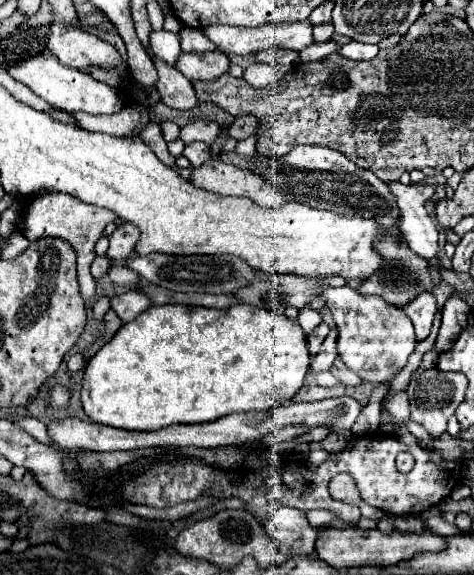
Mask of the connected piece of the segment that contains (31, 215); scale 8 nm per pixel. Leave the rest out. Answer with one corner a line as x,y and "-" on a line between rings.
45,193
45,195
33,197
27,203
27,209
21,221
21,233
29,241
43,239
43,237
55,237
55,239
63,239
71,243
71,247
77,253
77,277
81,283
81,295
85,301
89,301
95,295
95,281
89,273
89,267
95,259
95,243
99,241
105,225
111,221
117,221
117,217
109,209
81,203
77,197
71,197
65,193

